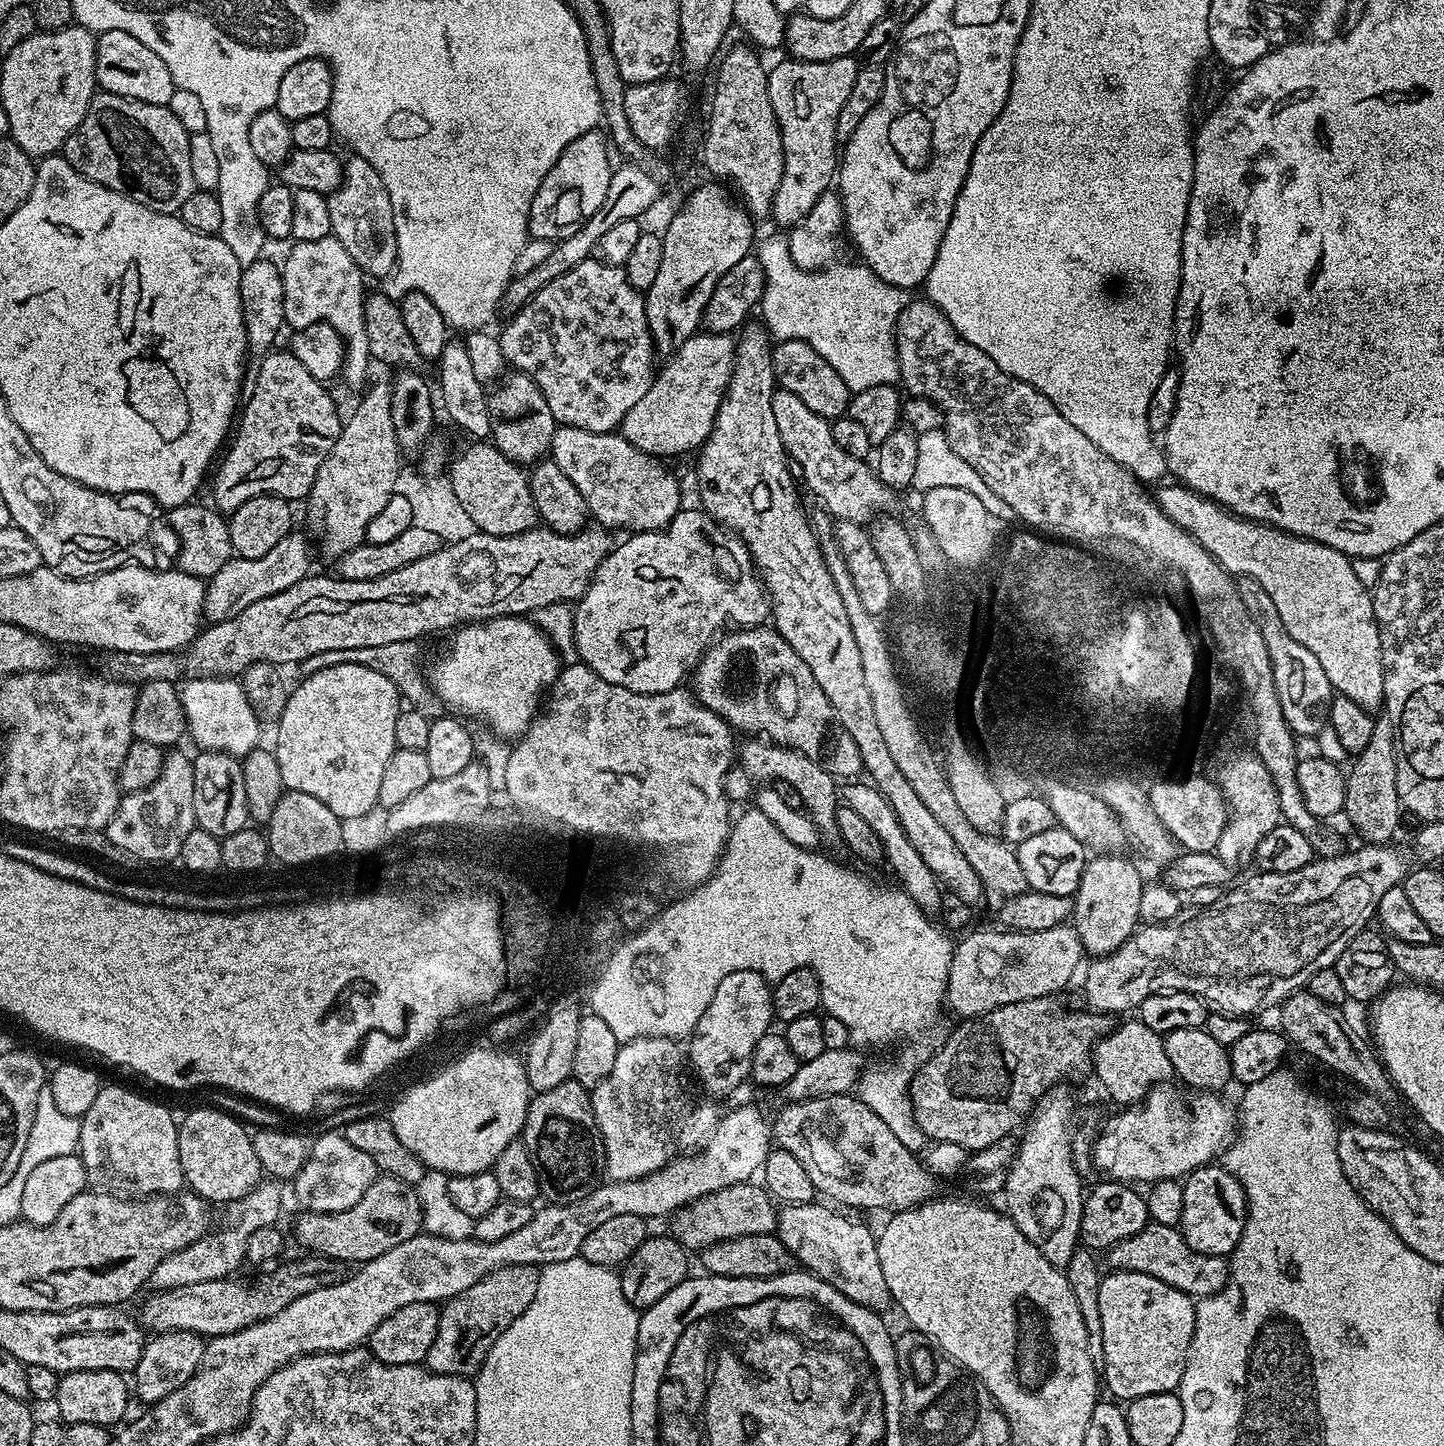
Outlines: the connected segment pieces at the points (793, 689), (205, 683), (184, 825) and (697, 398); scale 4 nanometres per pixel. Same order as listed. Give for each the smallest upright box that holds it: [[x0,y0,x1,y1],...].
[[694,627,864,777],[179,676,262,758],[106,750,195,861],[618,331,736,456]]

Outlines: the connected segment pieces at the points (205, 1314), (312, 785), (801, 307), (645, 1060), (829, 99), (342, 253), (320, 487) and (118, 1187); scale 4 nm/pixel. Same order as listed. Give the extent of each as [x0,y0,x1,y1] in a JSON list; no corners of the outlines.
[[138,1254,342,1338],[274,664,402,821],[754,235,910,394],[591,1036,721,1180],[768,55,857,226],[282,236,366,333],[306,379,402,562],[78,1083,185,1198]]

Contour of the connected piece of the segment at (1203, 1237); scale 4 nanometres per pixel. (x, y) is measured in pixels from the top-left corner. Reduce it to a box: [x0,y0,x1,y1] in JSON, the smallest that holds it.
[1178,1162,1248,1257]

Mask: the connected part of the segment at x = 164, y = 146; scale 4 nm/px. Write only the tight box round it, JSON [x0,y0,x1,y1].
[62,90,197,214]

